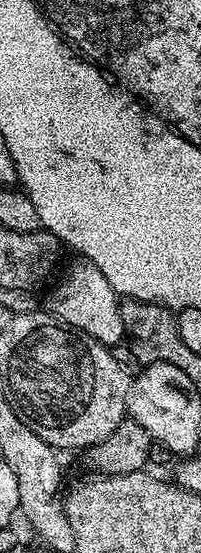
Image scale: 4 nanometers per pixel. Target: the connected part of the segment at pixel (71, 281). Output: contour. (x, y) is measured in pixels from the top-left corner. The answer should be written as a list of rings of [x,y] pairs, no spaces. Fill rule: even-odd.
[[[85,261],[77,262],[67,269],[66,276],[51,289],[48,310],[67,327],[88,333],[88,337],[112,348],[123,342],[126,334],[124,321],[120,321],[120,296],[112,289],[112,285],[108,285],[104,273],[100,273],[96,265]]]

